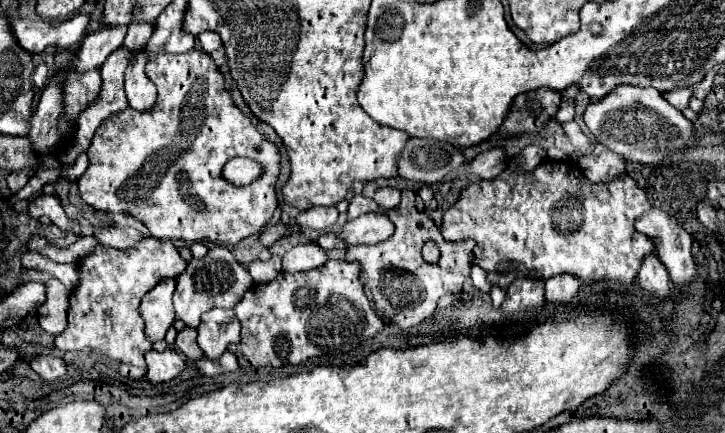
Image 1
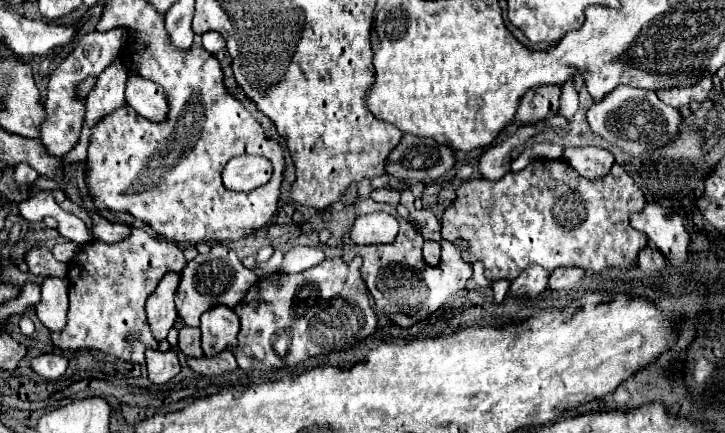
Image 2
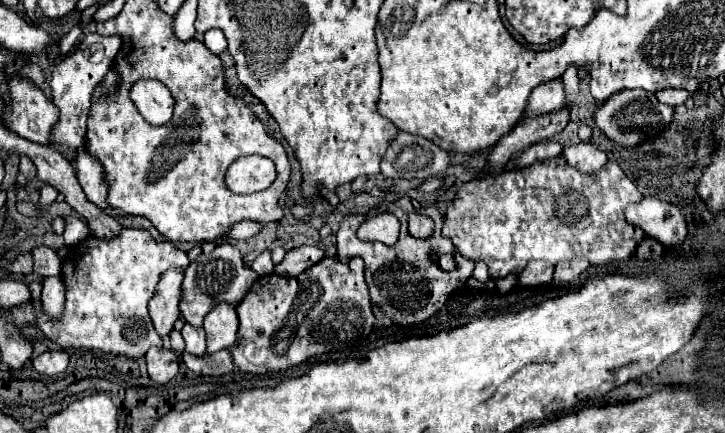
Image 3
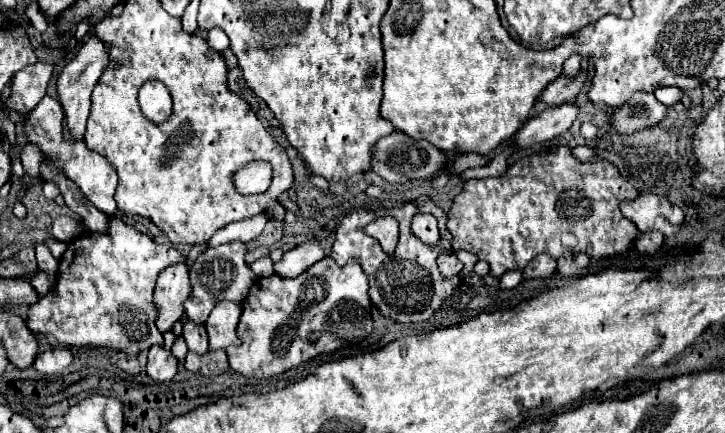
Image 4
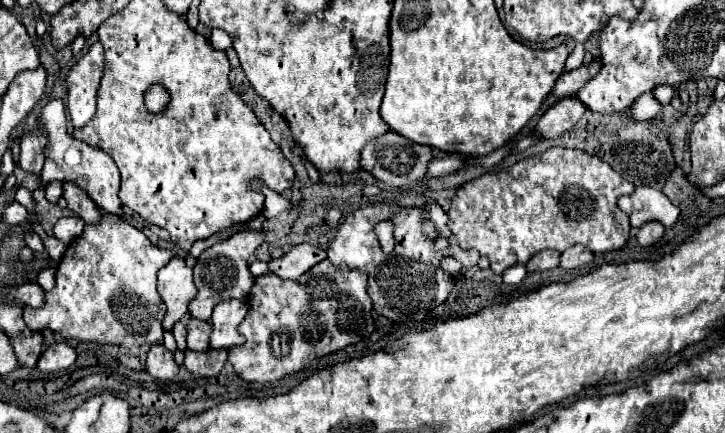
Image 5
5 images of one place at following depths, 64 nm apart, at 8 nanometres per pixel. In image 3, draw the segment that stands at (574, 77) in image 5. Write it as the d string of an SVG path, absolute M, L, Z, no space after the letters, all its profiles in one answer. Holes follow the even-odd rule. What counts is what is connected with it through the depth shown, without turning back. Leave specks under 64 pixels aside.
M560 80L540 84L532 90L524 116L542 116L564 108L564 86Z

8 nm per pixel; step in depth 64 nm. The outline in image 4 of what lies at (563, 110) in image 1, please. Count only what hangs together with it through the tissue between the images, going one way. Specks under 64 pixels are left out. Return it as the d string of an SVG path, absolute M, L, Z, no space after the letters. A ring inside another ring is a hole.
M572 55L564 63L563 75L567 77L574 77L581 68L582 57L580 55Z

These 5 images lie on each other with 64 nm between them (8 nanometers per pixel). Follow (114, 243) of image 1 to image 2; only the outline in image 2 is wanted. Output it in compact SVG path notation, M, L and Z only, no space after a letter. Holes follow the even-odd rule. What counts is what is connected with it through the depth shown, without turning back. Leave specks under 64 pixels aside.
M94 214L92 220L94 220L94 226L92 226L94 238L100 240L100 242L106 242L106 244L116 244L116 242L128 238L130 232L132 232L130 226L126 226L126 224L112 224L112 222L104 220L98 214Z

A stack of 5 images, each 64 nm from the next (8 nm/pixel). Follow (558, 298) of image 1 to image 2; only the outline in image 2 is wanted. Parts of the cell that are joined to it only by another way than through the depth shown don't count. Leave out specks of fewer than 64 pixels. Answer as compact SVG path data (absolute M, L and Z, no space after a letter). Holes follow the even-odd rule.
M558 268L556 272L550 274L548 288L552 292L570 292L578 286L582 276L584 276L584 272L578 268Z

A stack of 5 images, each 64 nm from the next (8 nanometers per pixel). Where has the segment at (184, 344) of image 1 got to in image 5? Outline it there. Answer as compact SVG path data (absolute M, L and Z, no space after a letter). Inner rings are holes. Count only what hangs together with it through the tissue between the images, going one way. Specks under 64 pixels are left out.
M190 318L186 324L186 330L188 330L188 348L190 350L202 352L202 350L210 348L210 330L212 328L208 322Z

